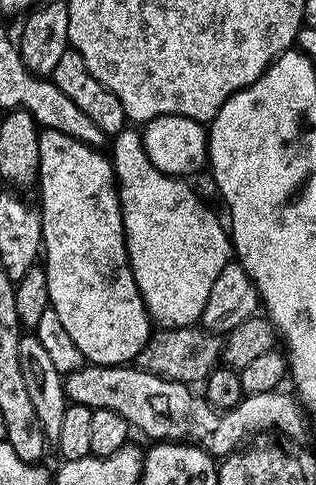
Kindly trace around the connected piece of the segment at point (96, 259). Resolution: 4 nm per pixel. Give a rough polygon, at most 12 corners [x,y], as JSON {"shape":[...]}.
{"shape":[[41,132],[49,306],[85,362],[154,322],[99,148]]}

